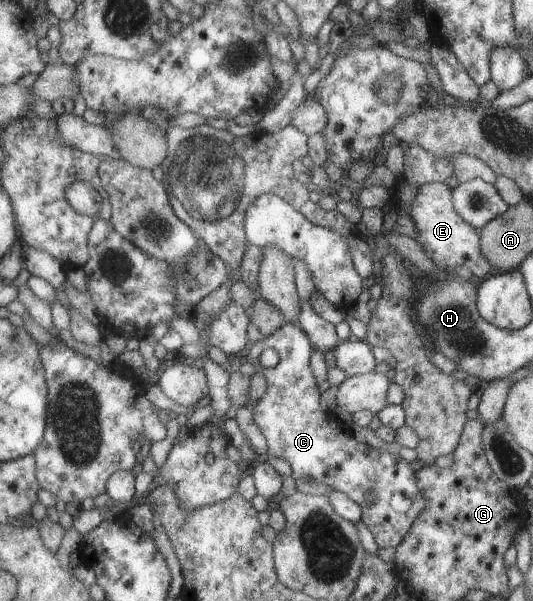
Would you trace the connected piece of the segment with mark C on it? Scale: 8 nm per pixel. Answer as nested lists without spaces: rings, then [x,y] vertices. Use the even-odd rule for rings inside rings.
[[[286,322],[273,335],[252,343],[247,361],[254,366],[257,373],[265,375],[268,382],[267,393],[261,397],[261,401],[253,407],[252,411],[254,421],[268,443],[267,453],[275,458],[286,460],[292,468],[291,477],[294,480],[310,479],[345,493],[351,501],[359,505],[361,521],[373,536],[377,548],[395,548],[407,534],[415,517],[419,516],[426,505],[426,501],[423,500],[423,495],[417,487],[417,481],[415,481],[415,470],[411,468],[411,463],[400,459],[397,452],[389,453],[386,449],[369,447],[369,445],[355,441],[353,435],[349,431],[345,431],[341,427],[341,423],[335,419],[335,414],[325,411],[321,407],[319,383],[311,369],[311,353],[314,350],[315,347],[309,335],[299,323]],[[268,347],[273,347],[278,352],[280,362],[275,367],[267,369],[261,365],[261,353]],[[371,493],[375,495],[373,501],[369,499]]]

